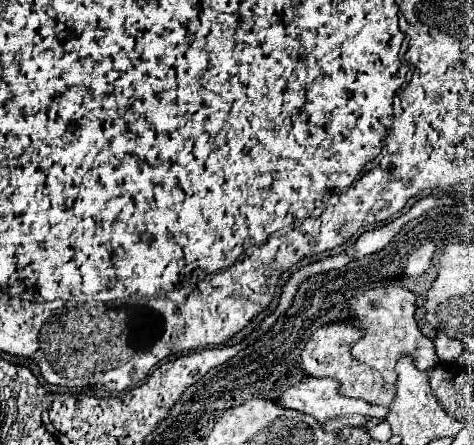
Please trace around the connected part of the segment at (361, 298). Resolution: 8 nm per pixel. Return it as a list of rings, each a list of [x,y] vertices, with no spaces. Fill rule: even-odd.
[[[389,285],[377,293],[377,289],[363,289],[357,291],[349,301],[347,309],[351,311],[351,325],[361,329],[363,337],[355,341],[355,347],[351,347],[351,355],[373,369],[377,369],[383,375],[383,381],[395,383],[395,361],[401,353],[407,353],[415,359],[417,367],[427,371],[429,367],[435,367],[439,363],[435,355],[433,341],[423,337],[417,323],[415,323],[415,295],[399,285]]]

